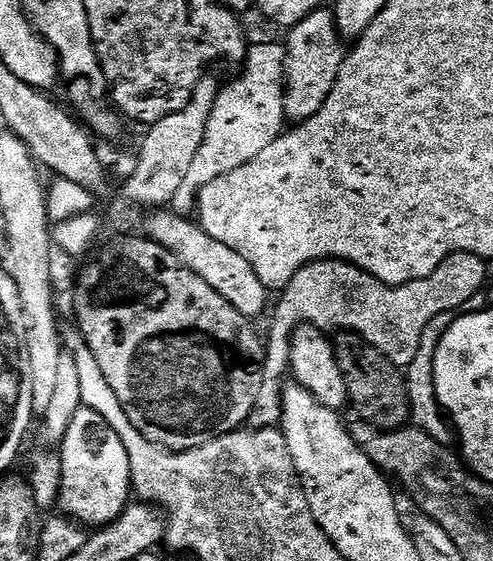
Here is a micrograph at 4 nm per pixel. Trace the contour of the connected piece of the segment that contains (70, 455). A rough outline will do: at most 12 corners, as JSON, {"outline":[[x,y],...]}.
{"outline":[[93,409],[69,421],[62,514],[83,525],[87,503],[126,509],[129,453]]}

